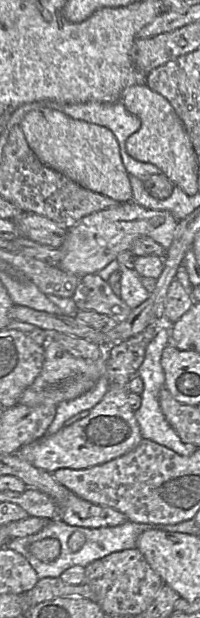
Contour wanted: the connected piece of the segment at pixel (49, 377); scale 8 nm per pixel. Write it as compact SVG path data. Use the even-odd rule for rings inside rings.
M49 339L44 346L45 359L42 370L34 382L19 399L21 405L37 406L51 404L57 406L64 401L73 400L94 387L105 374L104 360L87 360L69 354L58 342Z

